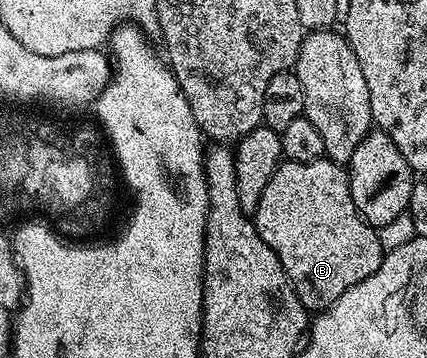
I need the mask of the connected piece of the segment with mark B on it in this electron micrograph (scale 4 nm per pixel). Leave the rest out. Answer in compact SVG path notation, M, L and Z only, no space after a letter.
M325 157L307 163L283 161L278 164L272 181L260 197L260 205L252 213L254 228L260 233L264 245L280 257L280 265L286 270L286 277L294 286L298 299L307 312L317 313L331 307L352 285L372 277L382 264L383 250L375 228L356 209L350 192L350 176L347 168Z

